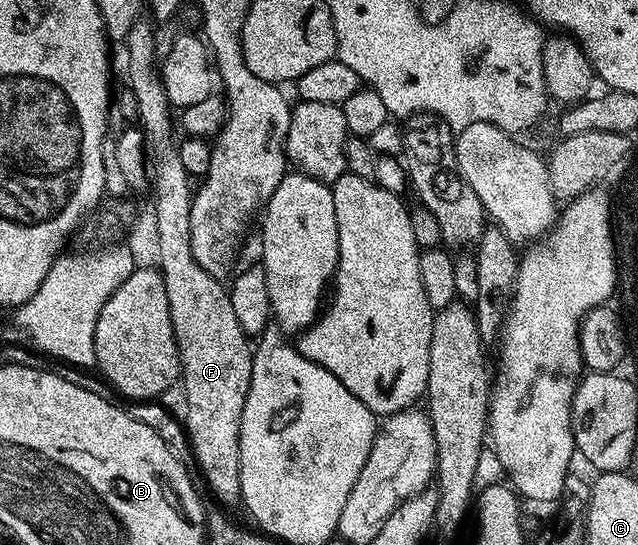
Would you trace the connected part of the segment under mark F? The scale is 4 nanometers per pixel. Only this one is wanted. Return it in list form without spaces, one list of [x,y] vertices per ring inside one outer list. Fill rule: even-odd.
[[[137,24],[128,33],[126,45],[128,45],[128,82],[132,85],[132,94],[136,97],[136,110],[140,113],[138,126],[144,133],[147,157],[153,167],[156,165],[156,199],[150,204],[150,210],[156,213],[158,218],[158,269],[166,284],[166,298],[170,300],[170,320],[180,353],[184,406],[188,409],[182,414],[182,421],[188,431],[188,443],[192,446],[195,465],[197,467],[200,465],[205,484],[212,489],[213,496],[221,502],[217,503],[224,508],[239,507],[241,505],[240,429],[242,412],[250,388],[254,350],[250,345],[249,335],[245,334],[242,324],[238,324],[238,316],[234,316],[234,304],[230,304],[228,286],[221,279],[210,276],[210,272],[206,272],[198,264],[198,260],[194,260],[194,252],[190,249],[190,208],[194,182],[182,165],[178,137],[176,138],[177,131],[174,129],[174,107],[156,62],[156,38],[143,24]]]

